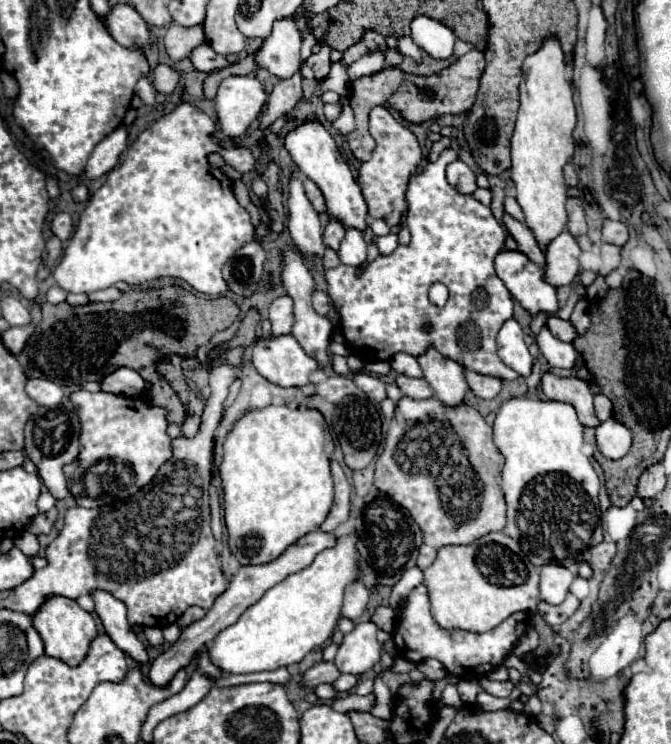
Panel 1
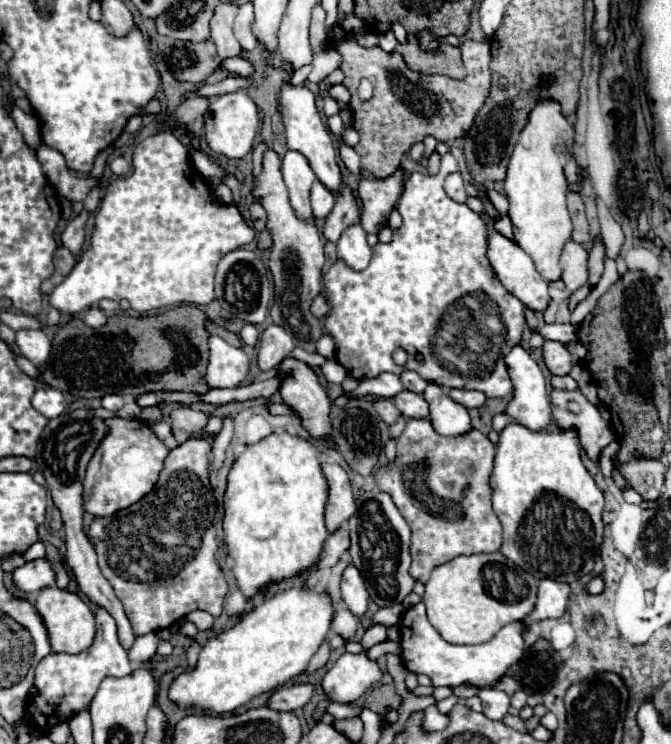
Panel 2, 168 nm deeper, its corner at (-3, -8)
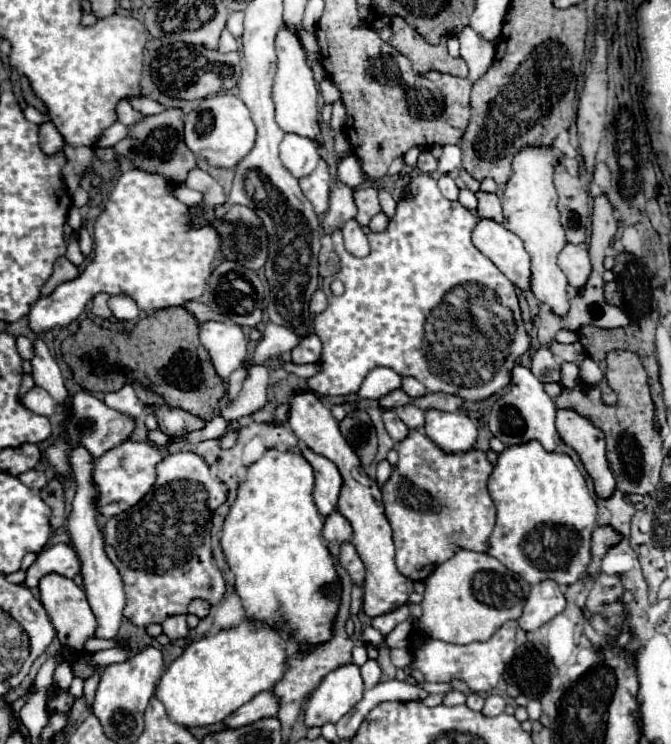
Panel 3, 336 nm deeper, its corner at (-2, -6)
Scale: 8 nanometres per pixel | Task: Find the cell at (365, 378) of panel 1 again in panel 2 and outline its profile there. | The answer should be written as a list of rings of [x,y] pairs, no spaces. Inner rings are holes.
[[[378,399],[378,401],[374,403],[374,407],[376,407],[378,415],[382,417],[382,421],[384,421],[388,427],[394,425],[394,423],[398,421],[398,417],[400,417],[400,411],[394,407],[392,399]]]

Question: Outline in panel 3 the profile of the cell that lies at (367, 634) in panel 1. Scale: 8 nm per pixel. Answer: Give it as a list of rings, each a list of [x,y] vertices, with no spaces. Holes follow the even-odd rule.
[[[347,663],[347,665],[337,667],[335,671],[331,671],[329,675],[325,675],[323,681],[321,681],[321,685],[311,693],[311,697],[307,701],[305,725],[307,727],[311,727],[311,725],[323,725],[327,721],[337,723],[357,701],[361,701],[363,689],[365,687],[363,687],[363,679],[361,679],[361,673],[359,673],[357,665]]]

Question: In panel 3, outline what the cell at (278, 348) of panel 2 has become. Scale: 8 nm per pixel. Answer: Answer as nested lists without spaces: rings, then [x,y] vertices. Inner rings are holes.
[[[251,365],[239,397],[221,409],[221,415],[231,421],[231,429],[221,439],[221,447],[233,447],[237,439],[239,419],[255,413],[267,403],[267,385],[269,385],[267,365]]]

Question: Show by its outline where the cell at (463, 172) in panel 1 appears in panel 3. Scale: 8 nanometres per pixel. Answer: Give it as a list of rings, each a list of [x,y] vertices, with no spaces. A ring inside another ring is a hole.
[[[451,175],[439,177],[439,189],[441,189],[443,197],[447,197],[447,199],[457,199],[457,195],[459,195],[459,187],[455,185],[455,179]]]

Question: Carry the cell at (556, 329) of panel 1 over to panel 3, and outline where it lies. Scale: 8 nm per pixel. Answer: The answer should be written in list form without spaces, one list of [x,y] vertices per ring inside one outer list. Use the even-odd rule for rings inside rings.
[[[541,347],[541,349],[533,355],[531,371],[533,371],[533,375],[535,375],[537,379],[541,379],[543,383],[549,383],[549,381],[559,381],[561,365],[559,365],[559,361],[555,359],[555,355],[553,355],[547,347]]]

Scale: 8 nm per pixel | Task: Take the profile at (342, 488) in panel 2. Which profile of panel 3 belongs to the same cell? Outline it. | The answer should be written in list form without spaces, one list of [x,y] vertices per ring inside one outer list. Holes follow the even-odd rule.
[[[303,449],[301,455],[311,463],[315,471],[315,505],[323,517],[329,517],[333,511],[337,511],[339,493],[343,487],[343,477],[339,469],[323,455],[313,453],[311,449]]]

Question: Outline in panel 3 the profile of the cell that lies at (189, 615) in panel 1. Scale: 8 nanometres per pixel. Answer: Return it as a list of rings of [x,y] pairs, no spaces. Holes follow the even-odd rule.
[[[193,599],[189,603],[189,613],[191,615],[197,615],[199,619],[203,619],[203,617],[209,615],[209,603],[207,601],[201,601],[201,599]]]

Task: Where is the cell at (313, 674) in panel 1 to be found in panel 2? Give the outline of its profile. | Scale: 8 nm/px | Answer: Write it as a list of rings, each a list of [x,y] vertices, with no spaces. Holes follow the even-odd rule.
[[[292,685],[292,687],[278,687],[266,701],[266,707],[274,711],[294,711],[304,707],[314,693],[314,685]]]

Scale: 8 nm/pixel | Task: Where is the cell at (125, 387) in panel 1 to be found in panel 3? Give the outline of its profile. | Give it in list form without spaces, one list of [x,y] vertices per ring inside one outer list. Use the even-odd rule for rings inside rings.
[[[309,335],[301,339],[301,343],[291,351],[291,363],[305,365],[305,363],[317,363],[321,359],[323,343],[317,335]]]

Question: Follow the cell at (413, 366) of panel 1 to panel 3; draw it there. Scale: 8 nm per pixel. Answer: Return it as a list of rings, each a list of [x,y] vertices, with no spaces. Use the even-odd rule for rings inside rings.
[[[405,377],[403,379],[403,387],[401,387],[405,393],[409,393],[411,397],[421,397],[427,393],[427,389],[415,379],[415,377]]]

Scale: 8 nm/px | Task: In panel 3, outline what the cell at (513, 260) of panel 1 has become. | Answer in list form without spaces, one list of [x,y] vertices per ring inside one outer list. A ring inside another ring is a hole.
[[[479,219],[473,231],[473,245],[489,257],[519,291],[529,291],[531,261],[517,235],[491,219]]]

